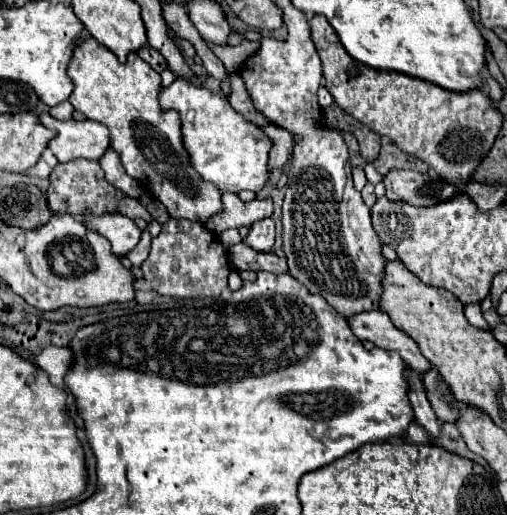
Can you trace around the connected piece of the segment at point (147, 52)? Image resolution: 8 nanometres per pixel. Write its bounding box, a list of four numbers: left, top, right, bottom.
[139,47,167,73]

